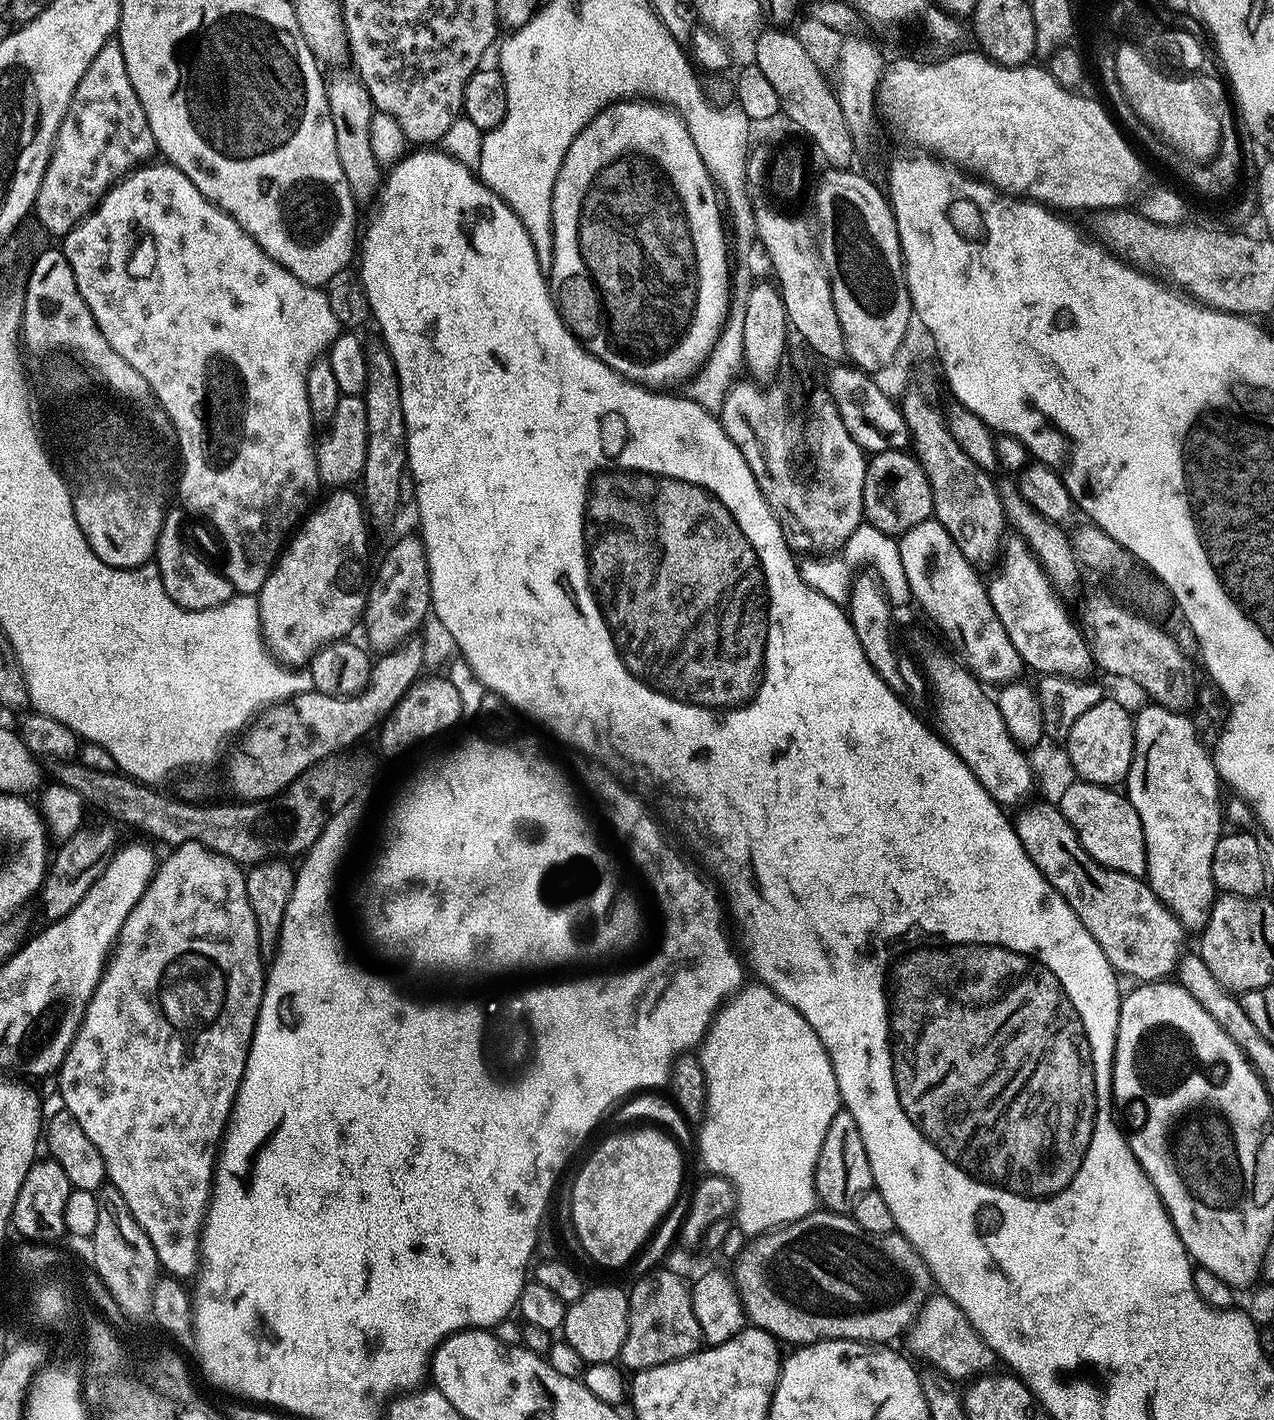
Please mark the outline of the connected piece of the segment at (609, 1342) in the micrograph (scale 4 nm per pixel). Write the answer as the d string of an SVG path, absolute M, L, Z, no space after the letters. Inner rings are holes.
M612 1284L585 1287L582 1295L568 1305L562 1329L563 1343L574 1346L585 1365L610 1364L619 1357L628 1333L628 1292Z

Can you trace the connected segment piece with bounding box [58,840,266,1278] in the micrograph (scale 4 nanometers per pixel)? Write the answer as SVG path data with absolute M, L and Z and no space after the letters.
M191 840L185 844L175 845L169 852L172 853L165 860L163 857L159 861L156 873L153 874L151 882L148 883L148 888L142 894L139 902L134 906L134 910L130 910L130 914L125 918L124 924L120 928L120 935L116 938L115 945L105 963L104 972L100 975L98 986L94 990L94 994L88 1003L88 1008L84 1012L84 1021L80 1024L80 1029L76 1032L76 1037L70 1046L70 1050L65 1054L63 1062L60 1063L58 1077L60 1076L60 1096L64 1099L63 1107L70 1114L74 1114L74 1118L78 1118L78 1126L82 1126L82 1130L86 1130L86 1135L90 1137L90 1142L94 1142L94 1146L98 1146L98 1154L102 1154L102 1162L108 1171L106 1177L107 1183L111 1187L116 1188L118 1194L122 1194L122 1198L126 1198L126 1206L130 1206L130 1214L134 1214L138 1226L142 1226L142 1230L146 1230L146 1238L150 1238L150 1242L154 1246L159 1267L167 1275L185 1278L184 1276L188 1275L188 1277L191 1277L198 1268L198 1261L200 1259L200 1230L204 1227L204 1215L208 1213L208 1197L212 1195L212 1178L216 1171L216 1157L224 1139L224 1129L228 1126L228 1118L232 1114L232 1103L236 1100L236 1095L238 1094L240 1083L246 1070L246 1058L248 1057L248 1051L252 1045L252 1035L258 1022L260 1003L264 997L266 960L260 953L258 922L255 921L254 910L251 909L250 898L247 896L245 869L240 869L239 867L241 865L237 861L231 860L228 856L223 856L220 852L210 850L198 840Z

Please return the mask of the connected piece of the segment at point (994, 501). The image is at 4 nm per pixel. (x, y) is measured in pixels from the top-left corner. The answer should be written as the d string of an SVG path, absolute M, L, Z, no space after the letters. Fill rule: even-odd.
M906 393L902 411L907 435L912 435L911 451L930 482L932 516L946 526L946 534L954 538L954 546L962 550L962 558L966 558L973 568L995 569L1001 563L1002 549L1006 544L1006 517L997 481L992 481L985 469L979 468L973 460L966 458L966 454L962 454L962 446L958 446L958 442L954 442L948 433L942 412L922 393Z

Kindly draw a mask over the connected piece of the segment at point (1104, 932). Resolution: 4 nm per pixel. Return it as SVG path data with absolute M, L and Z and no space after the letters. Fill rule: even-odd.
M1172 912L1168 916L1083 916L1079 923L1098 942L1117 973L1124 975L1125 972L1126 975L1133 976L1136 982L1160 982L1175 973L1176 962L1182 950L1180 943L1184 940L1186 929Z

